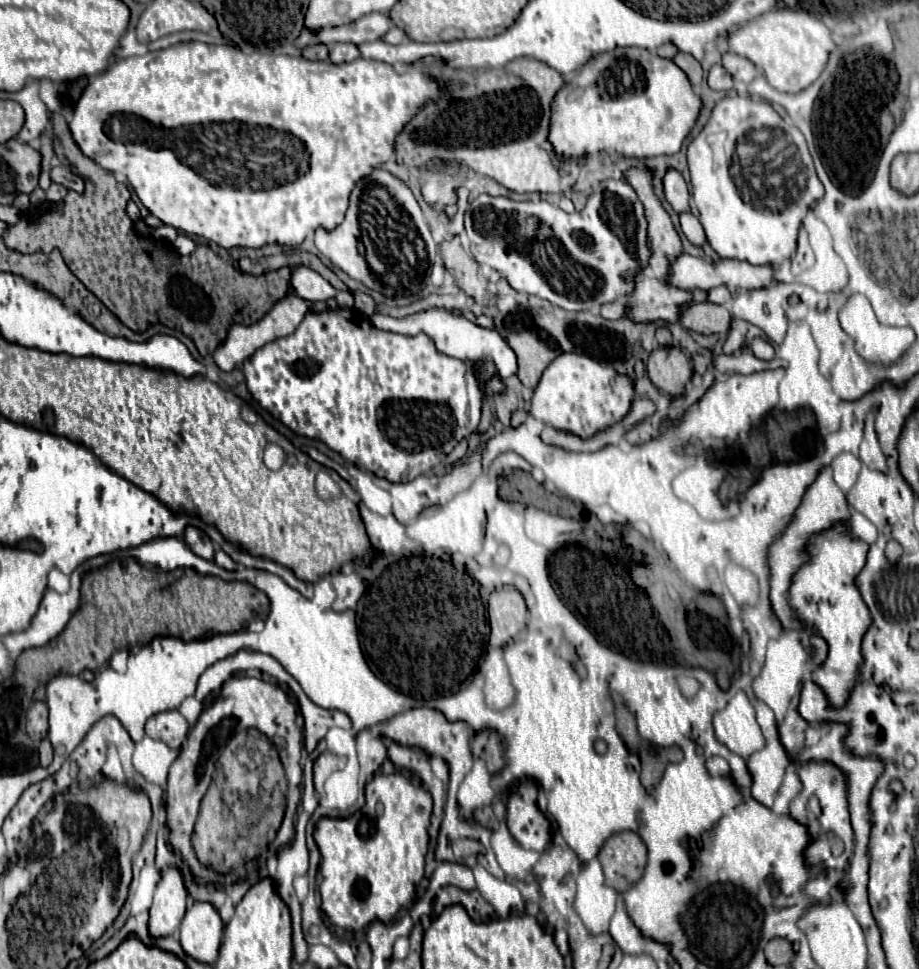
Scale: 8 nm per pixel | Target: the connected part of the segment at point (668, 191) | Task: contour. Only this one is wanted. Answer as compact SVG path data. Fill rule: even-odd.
M669 171L665 175L665 179L663 179L663 185L665 185L665 197L667 197L667 201L671 203L671 207L677 213L683 213L683 211L691 209L691 205L689 205L689 189L687 189L687 183L681 177L681 173Z

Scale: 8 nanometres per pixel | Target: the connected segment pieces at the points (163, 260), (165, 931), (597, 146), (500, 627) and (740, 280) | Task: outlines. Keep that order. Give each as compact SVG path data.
M57 111L51 113L51 123L53 123L53 147L55 155L61 161L61 165L69 165L69 169L79 175L85 181L85 193L79 195L75 191L69 191L67 197L61 201L61 205L43 205L45 213L37 219L37 223L29 223L27 217L13 225L7 227L3 241L7 249L19 251L19 253L51 253L55 247L61 251L67 267L77 275L77 279L91 291L95 297L105 303L105 307L119 317L123 325L133 329L135 333L145 333L149 325L161 323L171 329L181 329L183 335L193 339L197 351L201 357L213 355L215 349L223 343L227 337L227 331L233 323L241 325L251 325L259 321L267 311L281 301L289 291L289 277L291 277L291 267L283 267L281 271L271 271L265 275L241 275L237 273L231 265L227 265L223 259L219 259L209 247L199 245L191 255L183 257L179 255L169 243L155 241L153 237L141 237L133 229L133 221L129 219L125 207L127 201L131 199L131 191L127 189L125 183L117 181L113 173L101 169L95 161L87 159L83 151L79 151L79 145L71 139L69 125L65 117Z
M167 869L161 873L161 881L157 883L153 905L149 909L149 935L151 937L171 937L177 935L179 923L185 915L185 903L187 903L187 891L183 885L183 877L177 869Z
M639 47L615 49L601 55L595 55L579 75L567 83L553 99L553 115L551 115L551 131L549 141L553 143L557 155L569 157L603 157L613 153L615 147L619 153L633 155L639 159L657 157L657 155L675 155L689 131L693 129L703 101L695 95L691 81L687 75L671 61Z
M507 589L505 593L497 595L499 605L489 605L489 645L501 647L505 645L513 635L517 635L527 621L527 609L525 601L519 591Z
M681 253L675 263L671 265L671 275L669 275L669 283L679 287L679 289L713 289L719 285L727 285L731 293L737 293L739 287L741 289L759 289L759 287L769 287L775 281L775 271L771 265L761 265L755 267L747 261L737 261L737 259L721 259L719 263L711 263L707 259L701 257L693 257L689 253Z

